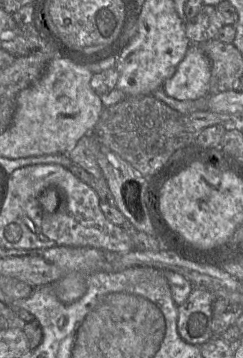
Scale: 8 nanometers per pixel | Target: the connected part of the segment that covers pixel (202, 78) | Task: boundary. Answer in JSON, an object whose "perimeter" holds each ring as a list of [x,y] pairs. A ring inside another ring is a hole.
{"perimeter":[[[192,44],[174,75],[162,88],[167,95],[181,100],[196,100],[209,95],[211,63],[200,44]]]}

